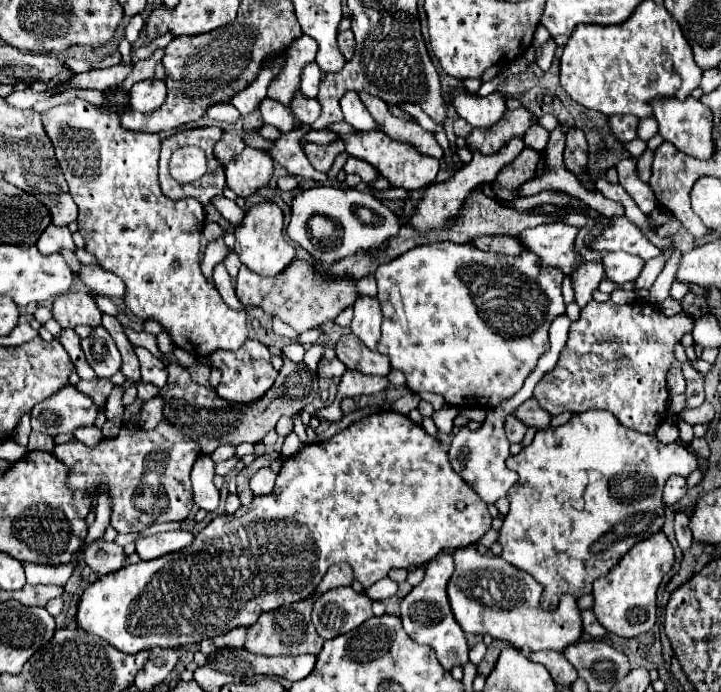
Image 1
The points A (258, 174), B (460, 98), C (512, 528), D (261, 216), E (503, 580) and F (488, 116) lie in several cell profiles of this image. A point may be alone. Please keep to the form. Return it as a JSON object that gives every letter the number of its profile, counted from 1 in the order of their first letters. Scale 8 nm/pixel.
{"A":1,"B":2,"C":3,"D":4,"E":5,"F":2}

